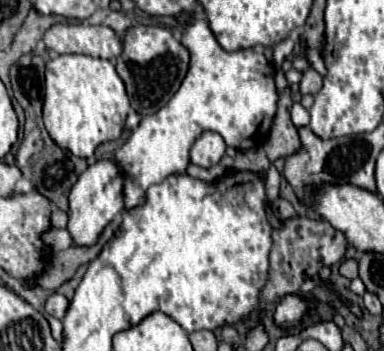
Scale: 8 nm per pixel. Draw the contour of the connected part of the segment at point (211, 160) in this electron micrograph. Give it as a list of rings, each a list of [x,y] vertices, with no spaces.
[[[204,132],[192,146],[190,150],[190,162],[202,168],[210,168],[214,164],[220,162],[220,158],[224,156],[224,140],[220,134],[216,132]]]

